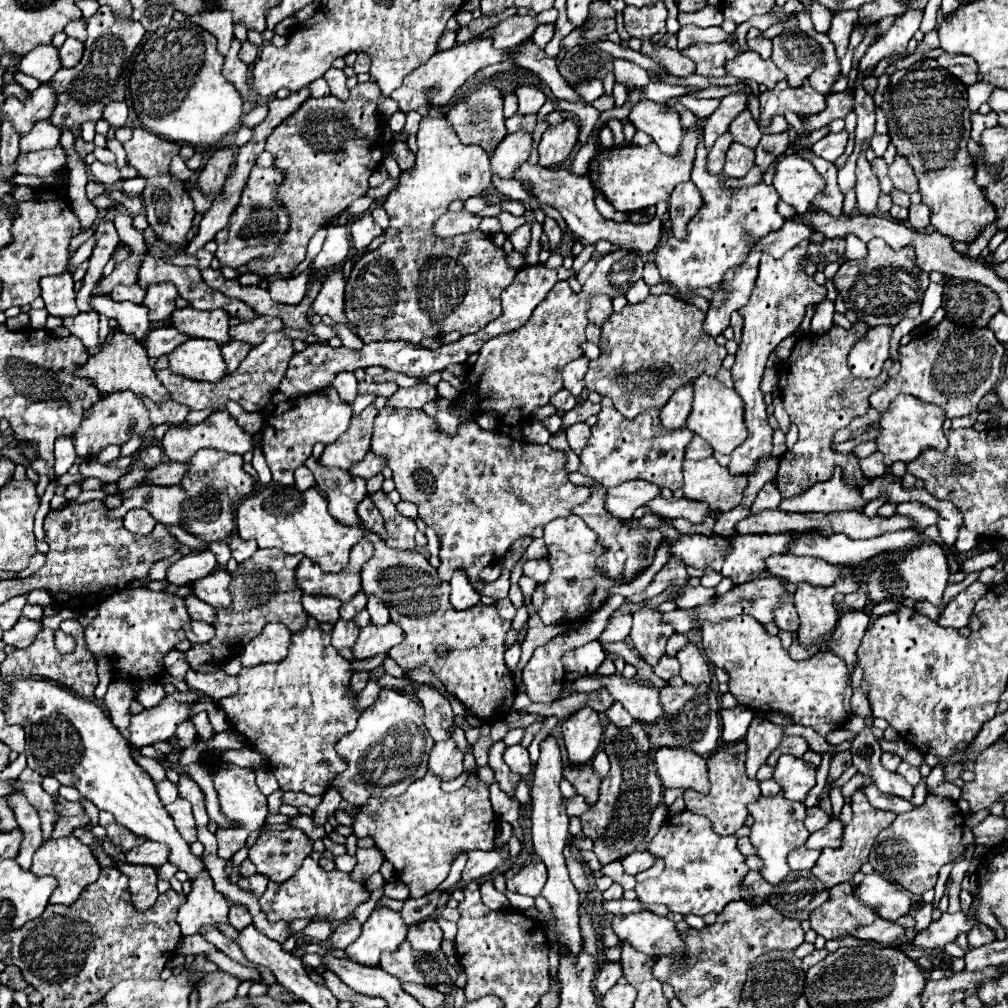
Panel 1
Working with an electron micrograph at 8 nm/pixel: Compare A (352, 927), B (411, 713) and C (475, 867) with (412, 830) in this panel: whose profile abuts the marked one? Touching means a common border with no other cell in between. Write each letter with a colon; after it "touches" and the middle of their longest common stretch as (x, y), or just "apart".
A: apart
B: touches (394, 796)
C: touches (480, 850)

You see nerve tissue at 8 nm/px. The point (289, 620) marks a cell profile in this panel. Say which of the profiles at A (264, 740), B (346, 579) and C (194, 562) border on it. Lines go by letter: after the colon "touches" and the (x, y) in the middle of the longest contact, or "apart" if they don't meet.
A: touches (303, 627)
B: touches (295, 577)
C: apart

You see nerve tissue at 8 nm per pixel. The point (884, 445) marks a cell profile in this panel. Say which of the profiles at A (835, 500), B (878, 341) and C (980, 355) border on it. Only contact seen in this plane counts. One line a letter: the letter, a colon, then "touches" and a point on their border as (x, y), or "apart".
A: apart
B: apart
C: touches (919, 400)

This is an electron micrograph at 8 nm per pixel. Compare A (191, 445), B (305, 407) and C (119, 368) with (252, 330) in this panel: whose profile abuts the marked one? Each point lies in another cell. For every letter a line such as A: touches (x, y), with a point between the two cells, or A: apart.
A: apart
B: apart
C: apart

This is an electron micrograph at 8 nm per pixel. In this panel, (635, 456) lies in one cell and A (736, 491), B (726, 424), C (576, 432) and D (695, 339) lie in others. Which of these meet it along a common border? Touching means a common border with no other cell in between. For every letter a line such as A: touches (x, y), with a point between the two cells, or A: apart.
A: touches (682, 473)
B: touches (690, 430)
C: touches (586, 442)
D: touches (623, 414)

